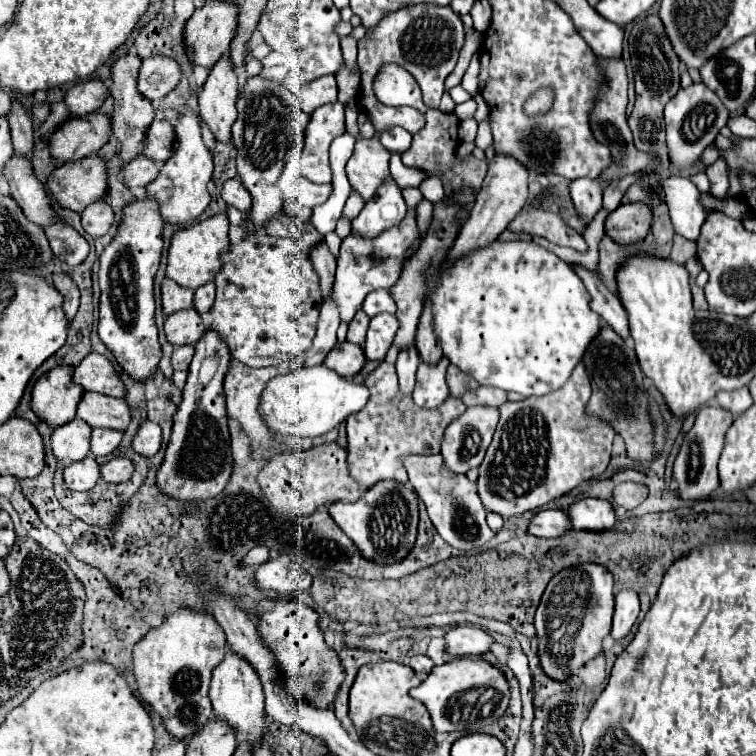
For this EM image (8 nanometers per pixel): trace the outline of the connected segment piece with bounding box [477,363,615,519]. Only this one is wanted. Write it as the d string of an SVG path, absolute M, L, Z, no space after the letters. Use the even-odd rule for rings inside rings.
M579 363L561 389L543 397L527 397L525 401L519 403L507 401L507 405L499 407L501 419L493 435L493 441L487 449L487 455L479 467L479 479L477 479L479 489L477 493L487 511L497 513L503 519L511 519L515 515L523 515L525 511L533 511L553 499L559 499L561 495L569 493L583 481L603 475L603 471L609 465L615 429L603 419L593 417L585 411L589 397L591 397L589 377L583 363Z

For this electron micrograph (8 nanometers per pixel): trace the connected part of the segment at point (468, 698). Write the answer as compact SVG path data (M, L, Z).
M455 657L449 663L433 667L429 677L419 687L411 689L411 697L427 707L437 733L459 731L463 735L471 735L481 733L483 725L491 725L505 713L511 701L511 691L505 673L487 659Z

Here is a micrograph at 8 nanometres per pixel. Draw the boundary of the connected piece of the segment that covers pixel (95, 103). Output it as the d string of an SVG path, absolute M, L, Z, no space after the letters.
M99 79L87 81L87 83L79 83L75 87L71 87L65 93L65 105L69 107L71 115L75 117L85 117L93 111L99 111L101 103L107 97L107 89Z

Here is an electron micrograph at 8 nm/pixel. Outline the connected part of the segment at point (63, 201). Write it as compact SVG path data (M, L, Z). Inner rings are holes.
M89 155L89 157L79 159L79 161L63 163L61 167L57 167L49 175L47 187L61 207L67 207L71 211L81 213L87 205L101 201L107 195L107 163L97 155Z

